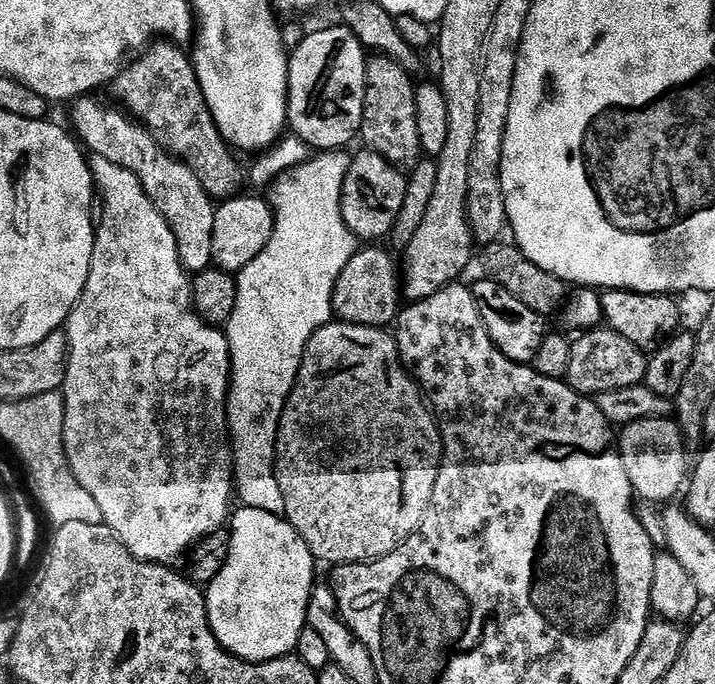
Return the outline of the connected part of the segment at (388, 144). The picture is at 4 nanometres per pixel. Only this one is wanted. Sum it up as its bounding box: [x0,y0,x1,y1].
[360,55,421,166]

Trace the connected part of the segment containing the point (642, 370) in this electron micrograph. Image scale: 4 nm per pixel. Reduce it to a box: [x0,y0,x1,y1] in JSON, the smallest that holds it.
[566,326,648,398]

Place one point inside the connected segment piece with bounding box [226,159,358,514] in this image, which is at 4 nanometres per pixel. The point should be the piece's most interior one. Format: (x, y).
(285, 294)

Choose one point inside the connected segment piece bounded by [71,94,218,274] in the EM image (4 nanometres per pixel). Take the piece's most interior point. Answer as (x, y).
(189, 209)

